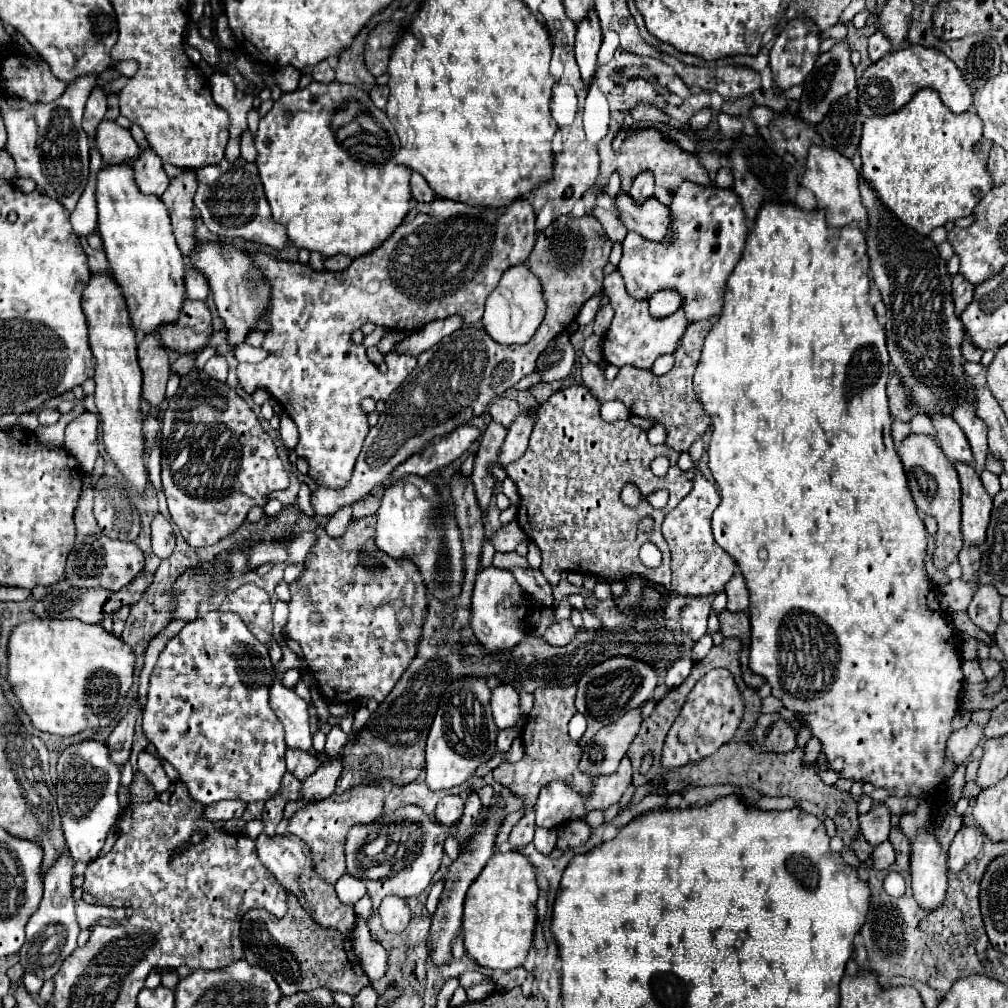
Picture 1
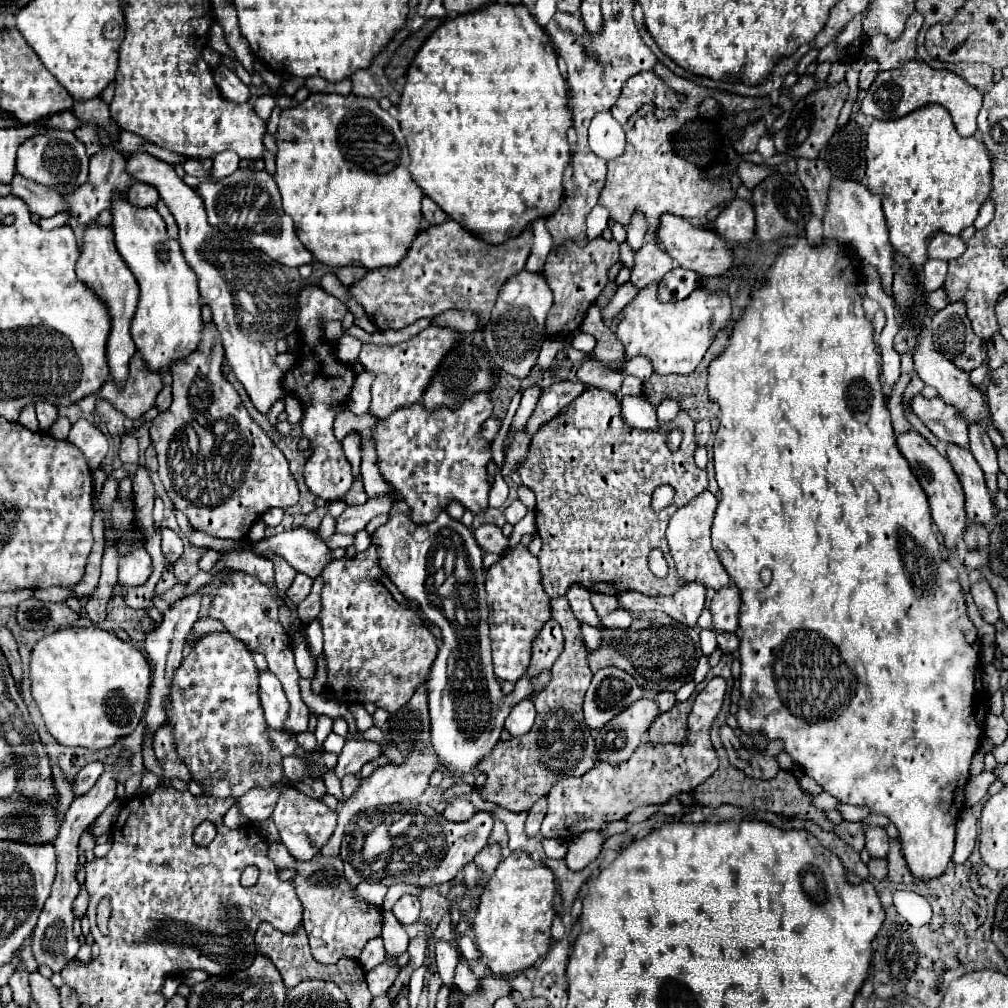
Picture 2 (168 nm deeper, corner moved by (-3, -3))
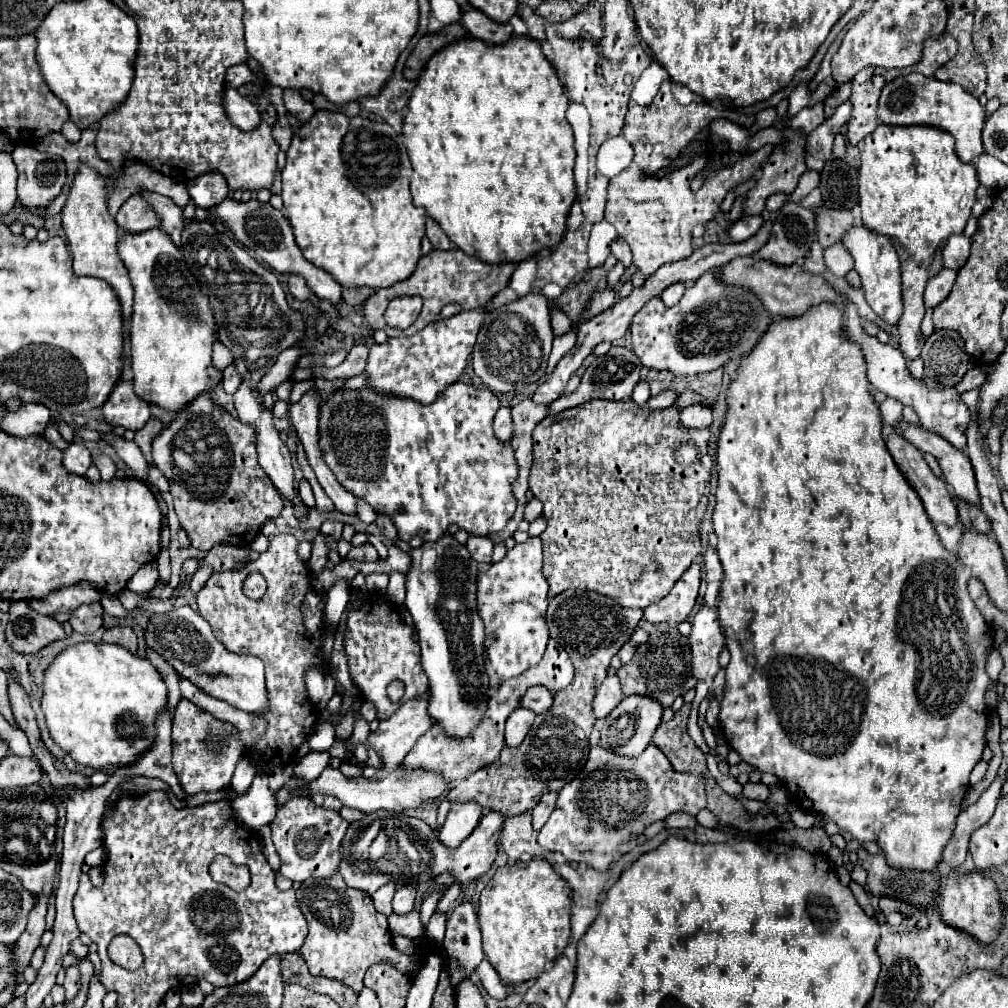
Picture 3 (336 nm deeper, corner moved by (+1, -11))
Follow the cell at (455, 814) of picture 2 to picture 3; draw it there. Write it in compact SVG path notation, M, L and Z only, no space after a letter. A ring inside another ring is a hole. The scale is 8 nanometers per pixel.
M475 802L453 804L447 814L447 822L439 832L439 842L449 848L459 846L475 830L481 816L483 816L483 810Z

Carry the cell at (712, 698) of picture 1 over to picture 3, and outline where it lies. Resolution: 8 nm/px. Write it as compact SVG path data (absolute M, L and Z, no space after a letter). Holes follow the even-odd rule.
M649 744L637 758L621 758L595 746L581 774L559 792L553 814L539 830L539 844L561 852L567 862L585 862L599 872L607 872L611 864L631 850L631 844L649 824L675 812L697 816L705 806L703 778L675 772L655 744Z

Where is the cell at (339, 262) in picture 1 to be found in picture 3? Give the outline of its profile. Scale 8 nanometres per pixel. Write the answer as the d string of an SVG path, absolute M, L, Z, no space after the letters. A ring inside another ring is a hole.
M345 288L343 290L343 300L349 304L349 306L353 306L353 308L357 308L357 306L363 306L365 304L365 300L369 298L369 296L373 296L373 288Z

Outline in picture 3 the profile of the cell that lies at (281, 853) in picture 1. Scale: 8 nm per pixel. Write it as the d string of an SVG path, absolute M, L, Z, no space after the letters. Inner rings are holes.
M341 874L319 882L311 880L309 906L301 906L301 912L307 918L309 934L299 952L305 958L313 976L339 980L359 994L363 974L373 964L389 962L401 974L415 974L419 968L419 960L415 956L407 956L393 946L387 918L375 910L371 898L361 890L349 888L343 882Z

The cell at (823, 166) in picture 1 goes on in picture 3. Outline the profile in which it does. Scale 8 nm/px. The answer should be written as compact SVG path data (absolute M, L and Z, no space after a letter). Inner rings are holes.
M863 224L851 228L845 238L843 244L849 248L853 260L855 260L855 270L861 276L863 282L863 292L867 298L867 304L883 318L885 324L889 326L897 326L899 318L901 318L901 310L903 310L903 302L901 302L901 274L899 274L899 258L895 254L893 244L889 242L889 238L873 234L871 230L867 230Z

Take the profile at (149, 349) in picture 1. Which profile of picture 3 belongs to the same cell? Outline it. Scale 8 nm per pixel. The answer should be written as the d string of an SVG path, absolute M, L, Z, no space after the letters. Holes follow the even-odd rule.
M121 380L111 392L109 400L103 404L103 416L105 422L111 426L121 426L137 432L147 424L151 412L149 404L135 396L133 382Z

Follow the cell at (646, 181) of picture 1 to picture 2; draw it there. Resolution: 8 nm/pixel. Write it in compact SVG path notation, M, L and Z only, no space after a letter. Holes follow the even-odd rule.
M639 214L633 216L627 226L627 244L631 246L631 250L639 250L639 246L645 242L645 234L647 234L645 218L641 218Z

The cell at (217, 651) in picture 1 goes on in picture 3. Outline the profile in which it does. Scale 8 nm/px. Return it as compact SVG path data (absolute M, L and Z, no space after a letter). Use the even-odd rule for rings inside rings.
M293 797L286 802L271 824L272 841L281 858L281 874L293 882L307 878L331 878L341 864L341 840L349 828L337 812L317 806L309 797Z

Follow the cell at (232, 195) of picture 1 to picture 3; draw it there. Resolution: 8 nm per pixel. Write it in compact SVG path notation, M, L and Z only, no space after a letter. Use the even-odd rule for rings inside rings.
M227 198L223 204L211 208L209 212L219 216L223 220L225 228L235 234L237 242L241 246L249 248L255 256L259 256L263 262L267 262L273 270L277 270L281 274L299 274L299 276L303 276L307 280L307 286L313 290L313 294L317 298L329 300L333 306L343 300L343 286L333 276L329 276L325 270L319 270L317 266L313 266L311 262L307 262L303 258L299 246L295 244L291 226L285 220L281 210L275 210L271 204L261 204L257 200L235 202L235 200Z

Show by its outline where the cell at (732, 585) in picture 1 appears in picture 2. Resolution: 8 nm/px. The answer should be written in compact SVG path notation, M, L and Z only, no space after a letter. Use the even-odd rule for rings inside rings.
M735 584L725 586L719 590L713 598L711 612L713 612L713 628L735 632L739 628L739 608L741 608L741 596Z

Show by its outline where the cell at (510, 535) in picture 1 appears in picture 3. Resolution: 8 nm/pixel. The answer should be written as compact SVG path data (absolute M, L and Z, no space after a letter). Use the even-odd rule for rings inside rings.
M469 536L467 550L475 562L489 564L491 554L493 554L493 542L491 542L491 538L485 538L485 536Z

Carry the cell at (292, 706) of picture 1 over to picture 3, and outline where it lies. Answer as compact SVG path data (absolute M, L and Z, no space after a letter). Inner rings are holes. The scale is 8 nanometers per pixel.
M189 606L171 612L153 614L145 628L145 644L155 650L181 678L197 684L205 694L225 700L243 712L267 710L267 686L263 662L251 654L229 652L211 632L211 626Z

